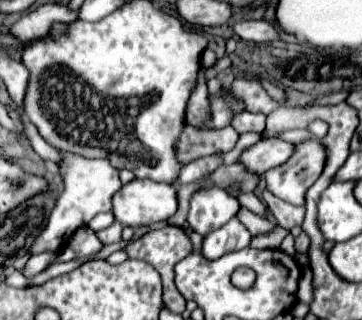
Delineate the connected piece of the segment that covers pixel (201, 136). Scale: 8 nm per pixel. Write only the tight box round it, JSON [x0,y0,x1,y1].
[178,122,239,162]

